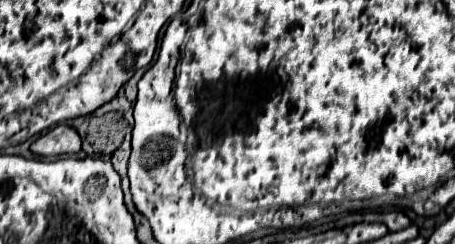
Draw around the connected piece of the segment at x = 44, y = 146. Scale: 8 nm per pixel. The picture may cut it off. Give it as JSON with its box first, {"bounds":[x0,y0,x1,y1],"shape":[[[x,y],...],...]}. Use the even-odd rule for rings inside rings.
{"bounds":[30,126,82,156],"shape":[[[56,126],[50,132],[42,134],[30,150],[38,156],[60,156],[60,154],[76,154],[82,148],[82,140],[78,132],[70,126]]]}

